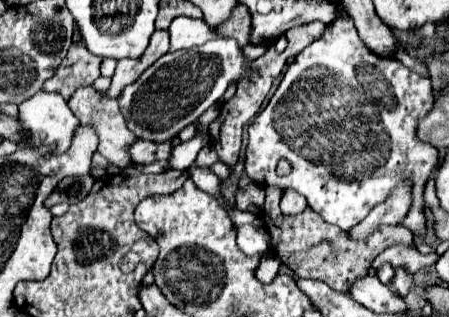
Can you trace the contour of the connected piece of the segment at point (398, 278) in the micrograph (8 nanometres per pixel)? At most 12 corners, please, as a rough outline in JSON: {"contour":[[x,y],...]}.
{"contour":[[403,269],[395,271],[393,289],[405,297],[411,289],[413,275]]}

